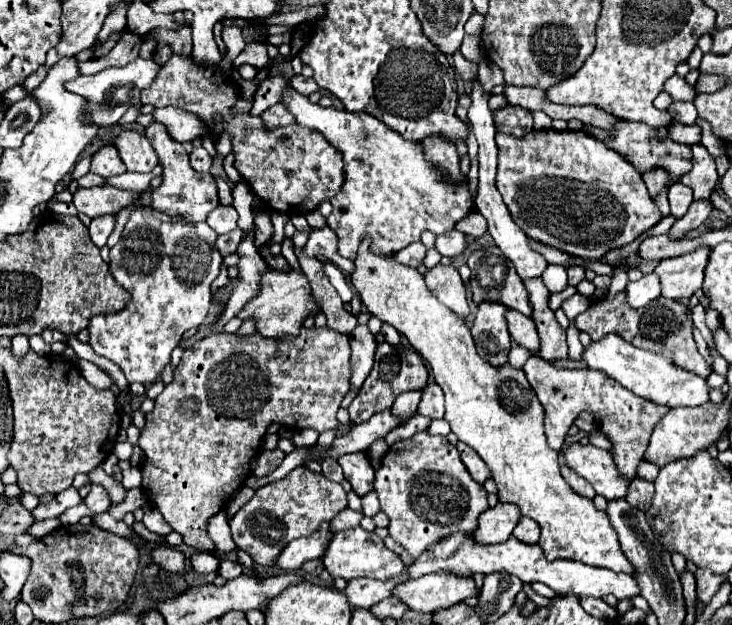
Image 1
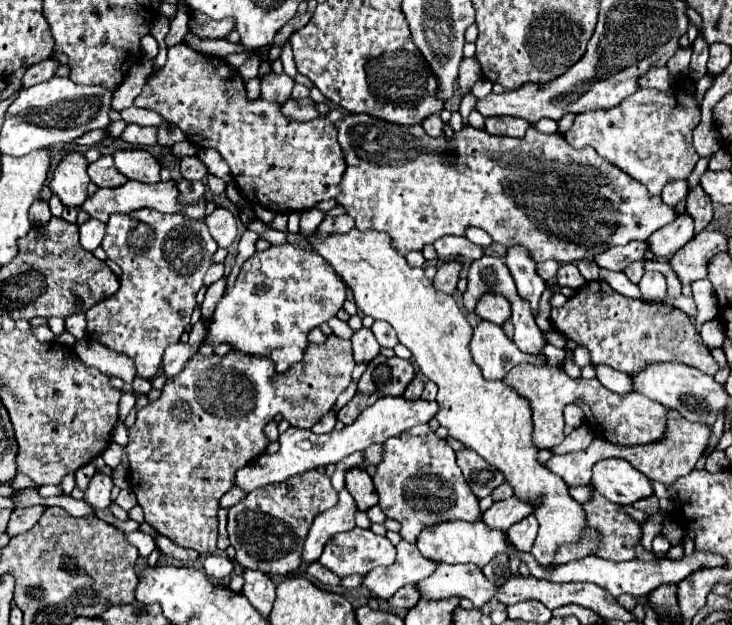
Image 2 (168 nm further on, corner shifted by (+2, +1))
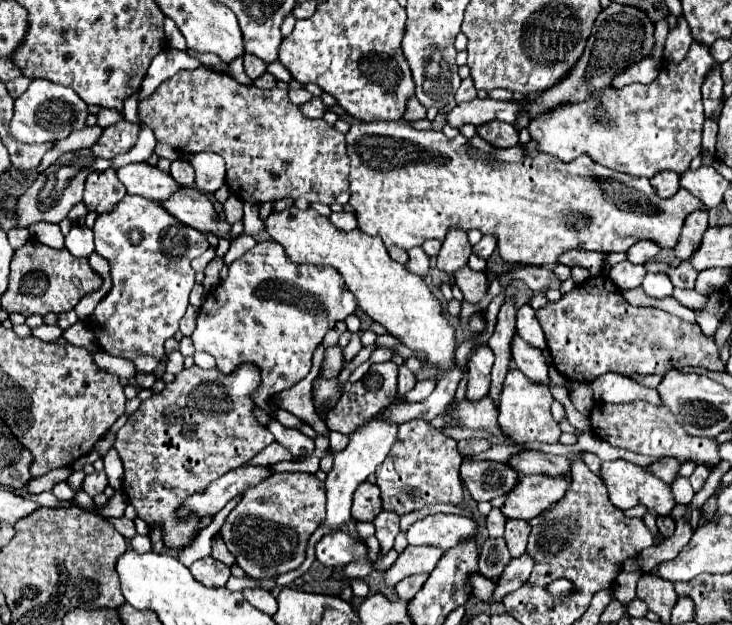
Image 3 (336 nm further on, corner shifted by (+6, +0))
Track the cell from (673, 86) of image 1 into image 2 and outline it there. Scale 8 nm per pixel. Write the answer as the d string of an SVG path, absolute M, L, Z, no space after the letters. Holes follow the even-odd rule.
M654 67L654 69L648 69L644 75L638 77L638 85L654 87L654 89L670 89L672 75L666 67Z

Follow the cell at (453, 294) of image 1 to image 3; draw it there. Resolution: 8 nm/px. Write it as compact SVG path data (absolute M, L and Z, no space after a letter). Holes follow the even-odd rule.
M452 228L446 236L446 240L442 242L442 250L438 254L438 262L436 268L444 270L446 274L454 274L456 270L460 270L462 266L468 264L468 258L472 254L472 246L468 242L468 236L464 230Z

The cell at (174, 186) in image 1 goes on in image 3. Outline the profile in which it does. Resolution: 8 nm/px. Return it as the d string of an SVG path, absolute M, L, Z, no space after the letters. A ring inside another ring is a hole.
M122 120L118 124L112 124L108 128L104 128L100 140L92 146L92 152L100 158L112 158L116 154L128 152L140 134L140 126L132 124L128 120Z

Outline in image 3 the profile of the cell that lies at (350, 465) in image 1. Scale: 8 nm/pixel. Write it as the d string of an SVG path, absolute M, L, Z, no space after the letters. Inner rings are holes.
M362 482L362 486L358 486L358 490L354 492L354 504L352 504L354 520L370 522L380 510L382 510L380 488L370 482Z

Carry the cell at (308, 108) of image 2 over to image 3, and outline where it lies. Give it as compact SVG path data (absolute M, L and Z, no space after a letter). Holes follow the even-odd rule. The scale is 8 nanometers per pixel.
M312 98L310 102L302 104L300 110L302 110L302 114L306 114L306 118L322 118L322 114L326 112L326 106L320 98Z

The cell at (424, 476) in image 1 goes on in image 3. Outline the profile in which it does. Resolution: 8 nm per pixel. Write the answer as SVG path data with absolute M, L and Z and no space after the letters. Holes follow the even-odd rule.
M410 420L406 424L398 426L398 438L382 462L382 466L376 470L376 486L382 492L382 508L388 512L396 512L398 516L420 510L430 504L452 504L452 506L462 506L464 504L464 488L460 480L460 464L462 464L462 454L456 448L456 440L444 436L438 428L432 428L430 422L426 420Z

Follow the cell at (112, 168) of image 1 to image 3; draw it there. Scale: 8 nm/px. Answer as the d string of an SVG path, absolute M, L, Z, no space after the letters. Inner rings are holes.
M96 170L90 172L84 184L84 202L88 210L96 210L98 214L110 212L122 198L126 196L126 188L116 178L116 170Z

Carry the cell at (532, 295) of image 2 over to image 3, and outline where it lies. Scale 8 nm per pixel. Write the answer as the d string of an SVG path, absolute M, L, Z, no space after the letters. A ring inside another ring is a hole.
M526 302L518 314L516 314L518 322L516 322L516 328L518 328L518 334L532 346L536 348L544 348L546 346L546 340L544 340L544 332L536 320L536 310L530 306L530 302Z

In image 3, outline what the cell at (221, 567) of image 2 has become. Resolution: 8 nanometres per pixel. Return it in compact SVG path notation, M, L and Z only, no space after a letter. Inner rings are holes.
M212 556L196 560L190 566L190 572L204 586L224 586L230 578L230 568L222 562L218 562L216 558L212 558Z

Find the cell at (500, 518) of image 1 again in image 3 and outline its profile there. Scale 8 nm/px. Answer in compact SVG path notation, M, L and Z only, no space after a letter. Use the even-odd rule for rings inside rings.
M522 476L514 490L506 496L500 508L506 518L532 520L544 512L552 502L562 500L568 490L570 478L548 478L548 476Z

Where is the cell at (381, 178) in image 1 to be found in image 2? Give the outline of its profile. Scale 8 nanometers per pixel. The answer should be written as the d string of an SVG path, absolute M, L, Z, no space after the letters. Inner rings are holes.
M348 115L342 121L338 121L336 125L338 125L338 131L340 131L340 147L342 147L344 157L348 161L348 169L346 169L346 173L342 177L340 193L338 193L336 201L346 207L348 215L354 217L356 227L360 231L374 229L374 231L388 233L392 237L394 249L400 255L406 255L410 251L422 251L424 245L434 243L436 239L440 239L444 235L464 235L468 227L480 227L496 243L500 243L504 247L510 247L510 245L526 247L528 255L536 263L538 261L548 261L548 259L554 259L558 263L574 263L574 261L582 261L582 259L592 259L598 253L604 253L606 249L610 249L614 245L628 245L630 241L646 241L656 229L672 223L678 217L676 207L670 207L662 199L650 195L644 183L636 181L634 177L624 173L616 165L610 165L594 149L580 149L580 151L576 151L574 147L568 145L568 141L560 133L544 135L544 133L528 127L528 131L526 131L526 135L522 139L510 139L510 137L488 135L486 131L478 131L478 129L472 129L472 127L462 127L460 131L454 133L452 141L448 141L446 137L438 137L438 139L428 137L426 131L422 129L422 125L404 125L402 127L402 125L394 125L394 123L382 121L382 119L374 119L370 115Z

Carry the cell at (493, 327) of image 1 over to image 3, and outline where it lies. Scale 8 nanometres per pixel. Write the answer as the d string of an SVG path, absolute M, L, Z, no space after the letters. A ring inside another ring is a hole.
M488 344L472 350L468 362L468 392L466 398L480 400L490 390L490 370L494 364L494 352Z

